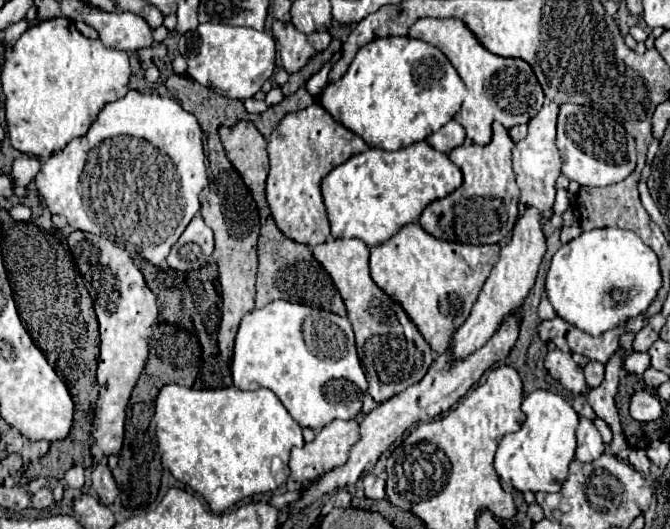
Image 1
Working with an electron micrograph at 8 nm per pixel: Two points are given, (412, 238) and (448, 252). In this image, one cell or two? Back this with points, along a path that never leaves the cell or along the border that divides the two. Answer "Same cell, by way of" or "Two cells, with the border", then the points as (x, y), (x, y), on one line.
Same cell, by way of (430, 264), (449, 255)

